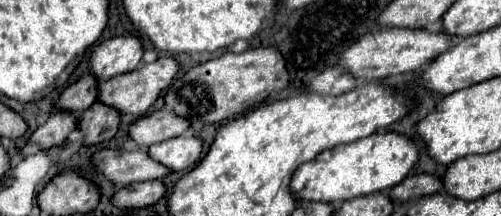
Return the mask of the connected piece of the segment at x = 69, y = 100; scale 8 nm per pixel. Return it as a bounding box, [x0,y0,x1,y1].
[58,74,98,114]

